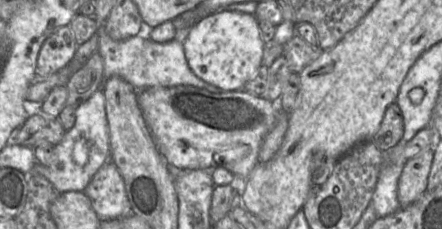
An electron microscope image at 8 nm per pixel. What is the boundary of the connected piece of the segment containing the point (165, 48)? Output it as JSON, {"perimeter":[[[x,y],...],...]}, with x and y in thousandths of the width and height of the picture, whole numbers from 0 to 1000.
{"perimeter":[[[224,105],[219,153],[224,192],[219,223],[231,245],[235,279],[233,358],[262,328],[294,362],[308,393],[339,380],[437,376],[486,410],[520,402],[466,362],[437,319],[421,262],[410,162],[360,188],[342,175],[330,135],[285,175],[265,179],[240,144],[238,105]]]}

